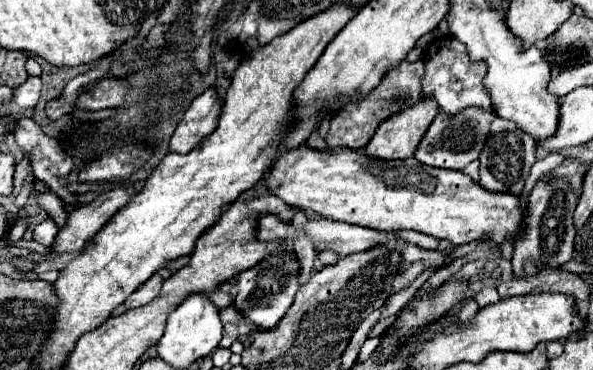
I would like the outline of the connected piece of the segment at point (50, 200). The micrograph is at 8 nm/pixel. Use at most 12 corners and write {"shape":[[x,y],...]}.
{"shape":[[33,190],[41,208],[51,214],[59,228],[67,222],[61,198]]}

